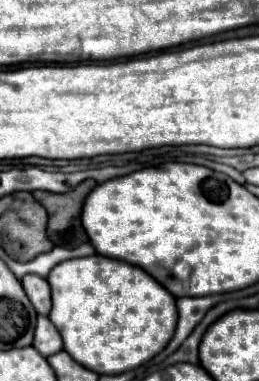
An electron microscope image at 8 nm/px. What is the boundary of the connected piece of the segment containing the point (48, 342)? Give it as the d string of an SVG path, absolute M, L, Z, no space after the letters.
M38 317L38 325L36 325L32 347L36 347L42 357L50 357L50 355L62 351L60 333L56 331L56 327L52 325L52 321L48 317Z

